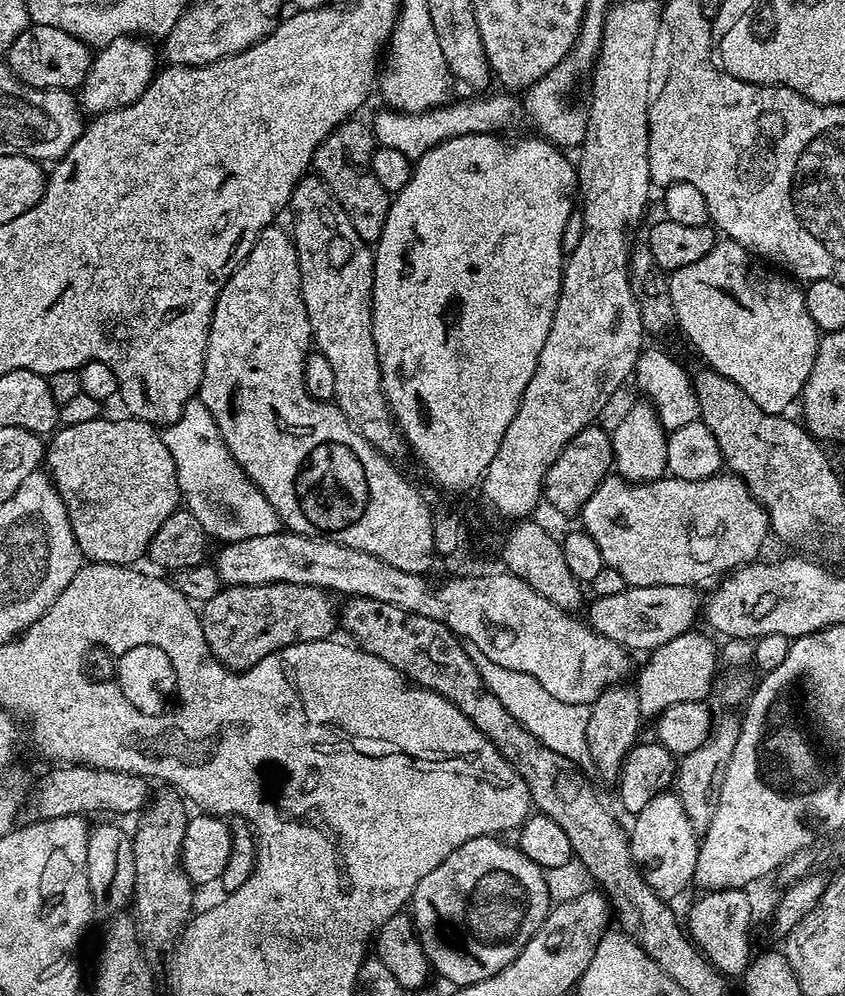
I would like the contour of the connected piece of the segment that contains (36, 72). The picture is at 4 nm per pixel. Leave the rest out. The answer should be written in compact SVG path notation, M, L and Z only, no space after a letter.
M29 23L9 46L6 53L8 68L20 79L20 83L35 88L62 88L76 90L83 85L92 65L93 49L74 34L52 26Z

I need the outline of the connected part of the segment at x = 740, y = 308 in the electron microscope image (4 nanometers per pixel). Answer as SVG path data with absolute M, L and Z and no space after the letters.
M720 238L717 239L716 244L710 250L710 254L706 254L706 258L698 258L698 262L694 262L690 266L682 266L678 271L671 273L668 278L668 285L670 286L670 298L674 302L674 314L676 315L679 331L684 331L688 335L689 342L700 351L700 356L704 359L703 363L714 369L718 374L730 378L730 382L742 386L742 390L746 390L746 394L750 394L750 402L754 402L756 405L762 406L762 410L778 416L787 413L789 411L787 408L795 400L797 403L801 399L806 382L814 370L814 358L818 354L822 333L820 329L814 326L814 318L810 318L809 312L806 311L804 288L795 279L789 278L779 271L776 271L776 273L771 272L771 270L776 271L769 267L767 263L761 262L753 256L751 252L747 252L742 246L738 246L738 242Z

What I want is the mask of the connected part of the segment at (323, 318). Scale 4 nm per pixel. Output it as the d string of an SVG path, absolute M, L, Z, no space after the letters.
M306 174L294 186L290 201L292 212L292 228L290 235L296 244L298 266L300 267L300 285L302 286L302 302L306 306L306 318L310 322L312 342L315 351L321 352L334 369L335 404L346 414L346 418L360 431L362 438L370 442L382 455L396 458L402 448L402 433L396 423L395 416L388 409L388 400L384 396L382 374L378 362L378 350L374 346L374 330L372 329L372 279L374 270L373 249L369 241L360 237L354 230L354 222L346 214L346 210L334 198L334 194L315 174Z

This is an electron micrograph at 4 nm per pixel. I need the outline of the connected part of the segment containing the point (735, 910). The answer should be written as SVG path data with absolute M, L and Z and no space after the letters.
M723 888L717 892L705 891L692 904L686 920L686 932L693 944L718 971L725 974L742 974L754 955L754 947L748 941L752 932L752 904L747 891Z

